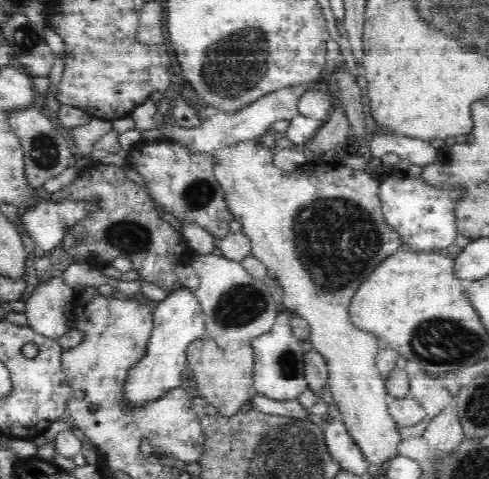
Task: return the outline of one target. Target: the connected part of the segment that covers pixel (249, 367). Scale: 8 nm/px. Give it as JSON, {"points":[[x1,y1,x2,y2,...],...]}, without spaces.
{"points":[[209,335,196,338,187,347,186,360,193,370,200,397,204,397,209,405,215,407,224,417,233,417,241,412,241,405,253,396,254,348,249,341,223,348]]}

